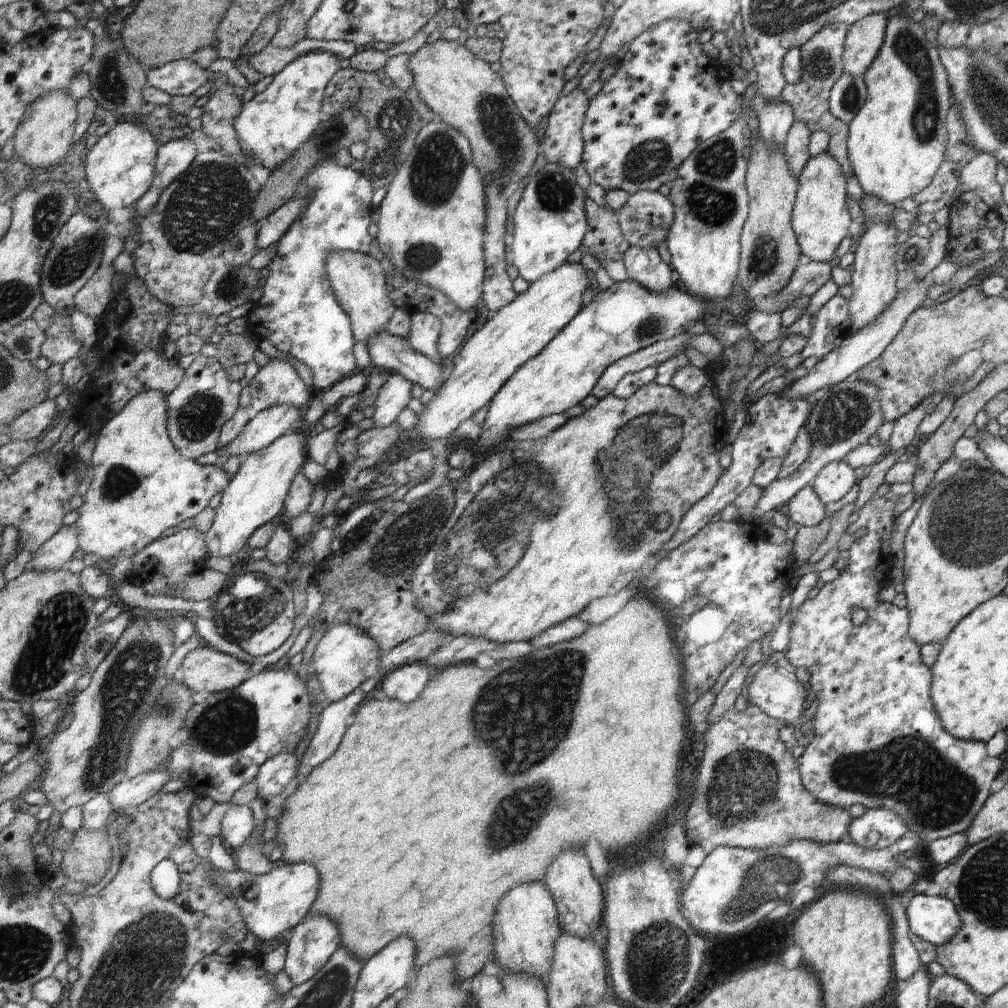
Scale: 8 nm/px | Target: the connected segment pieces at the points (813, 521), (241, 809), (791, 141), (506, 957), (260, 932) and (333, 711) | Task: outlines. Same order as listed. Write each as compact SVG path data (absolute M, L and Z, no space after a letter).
M810 486L801 488L781 509L787 519L798 524L799 527L816 526L825 518L824 505L815 496Z
M233 804L227 810L225 820L223 820L221 826L221 839L233 850L237 850L239 846L243 846L247 842L247 838L255 830L256 820L249 805Z
M794 120L787 132L782 150L785 154L785 162L789 166L789 174L793 178L797 178L801 174L801 170L810 156L807 151L809 136L810 132L807 132L803 122L799 122L799 120Z
M533 880L515 886L497 906L497 916L493 920L495 962L507 972L529 974L546 981L555 960L555 944L563 934L559 917L556 901L544 881Z
M281 863L268 874L255 875L243 871L223 872L215 868L215 884L221 886L223 892L233 896L245 926L255 934L259 944L271 942L275 938L283 938L290 934L313 909L319 894L319 872L313 864Z
M359 688L343 700L325 705L324 711L319 715L320 724L302 758L303 764L301 764L299 776L285 788L282 796L287 798L295 794L301 782L315 770L315 766L330 760L331 756L337 753L337 748L350 727L347 724L347 716L356 714L358 708L365 702L363 700L366 695Z

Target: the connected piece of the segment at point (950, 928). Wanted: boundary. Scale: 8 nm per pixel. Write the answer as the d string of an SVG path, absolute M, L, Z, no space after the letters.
M914 895L904 912L911 935L935 947L951 940L961 926L955 906L936 895Z

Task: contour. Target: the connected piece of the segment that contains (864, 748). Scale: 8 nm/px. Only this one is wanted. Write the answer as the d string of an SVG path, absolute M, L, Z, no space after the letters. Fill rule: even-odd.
M892 492L883 494L877 498L871 498L857 514L857 520L849 524L846 529L847 532L855 532L858 530L865 530L865 534L856 536L856 539L851 542L849 548L849 558L843 570L839 571L839 576L832 582L823 584L817 596L809 600L807 598L801 602L801 606L797 608L797 612L793 614L791 622L789 622L789 641L787 648L783 652L783 656L791 666L796 668L804 668L809 673L809 684L811 684L810 696L812 700L817 700L817 707L815 715L810 721L811 733L808 737L809 744L806 744L805 751L799 758L796 759L798 767L798 774L800 775L800 782L802 788L811 794L817 802L827 804L833 808L841 809L884 809L893 810L901 816L901 820L905 820L909 832L917 834L921 842L929 843L939 838L952 836L953 834L965 832L973 820L973 816L977 814L977 810L983 806L983 802L988 798L989 786L1002 770L1002 762L997 757L987 756L985 751L985 743L976 741L958 740L949 736L943 728L941 728L941 720L933 710L933 704L929 700L929 686L931 684L931 672L921 662L919 646L909 640L907 636L908 626L908 612L899 609L891 603L881 602L876 600L877 594L882 587L890 583L889 572L885 572L885 564L883 564L884 554L889 554L891 533L893 532L893 525L895 516L893 516L893 508L895 502L899 500L900 496L895 496ZM861 608L867 614L865 622L859 626L853 626L850 620L851 611Z

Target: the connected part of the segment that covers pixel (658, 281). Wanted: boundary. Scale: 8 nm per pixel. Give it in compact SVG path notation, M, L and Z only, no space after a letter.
M630 246L623 262L630 279L643 284L651 292L667 292L678 283L673 267L661 260L657 248L643 250Z

